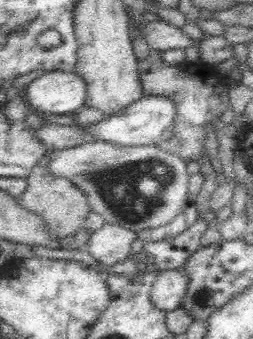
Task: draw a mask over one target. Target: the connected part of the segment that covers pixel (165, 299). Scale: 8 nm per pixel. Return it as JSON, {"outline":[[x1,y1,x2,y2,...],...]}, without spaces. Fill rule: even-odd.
{"outline":[[182,269,160,271,151,288,150,303,164,312,178,308,188,281]]}

